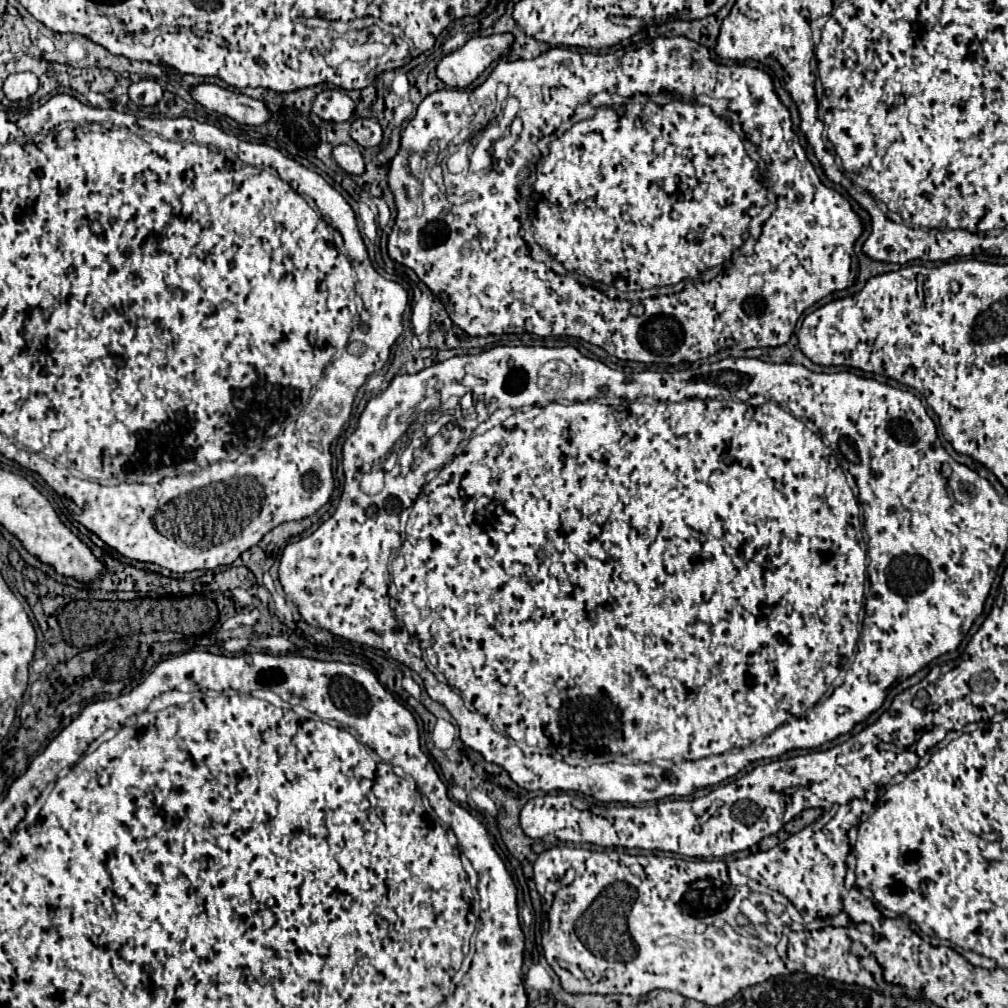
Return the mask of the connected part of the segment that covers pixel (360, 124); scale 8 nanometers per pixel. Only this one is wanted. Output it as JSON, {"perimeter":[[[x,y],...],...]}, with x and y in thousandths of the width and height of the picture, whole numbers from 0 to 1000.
{"perimeter":[[[352,118],[348,124],[348,136],[358,146],[374,146],[380,138],[380,130],[376,122],[370,122],[368,118]]]}

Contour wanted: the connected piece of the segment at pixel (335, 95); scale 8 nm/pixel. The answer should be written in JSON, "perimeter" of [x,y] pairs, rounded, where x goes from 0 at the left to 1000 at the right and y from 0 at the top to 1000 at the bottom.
{"perimeter":[[[322,88],[313,96],[311,108],[318,118],[338,122],[338,120],[346,120],[350,116],[352,100],[336,88]]]}

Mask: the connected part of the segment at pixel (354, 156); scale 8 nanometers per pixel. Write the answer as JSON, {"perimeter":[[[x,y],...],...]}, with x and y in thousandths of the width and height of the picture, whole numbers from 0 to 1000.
{"perimeter":[[[334,144],[330,148],[330,156],[338,164],[338,168],[342,168],[348,174],[358,174],[362,170],[360,154],[356,150],[352,150],[350,146],[346,146],[346,144]]]}

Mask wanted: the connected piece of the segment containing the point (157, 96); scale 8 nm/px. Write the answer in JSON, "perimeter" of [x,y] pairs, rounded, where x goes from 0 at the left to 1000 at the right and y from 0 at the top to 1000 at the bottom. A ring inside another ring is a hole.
{"perimeter":[[[140,78],[128,86],[128,96],[136,104],[154,104],[162,96],[162,88],[154,78]]]}

